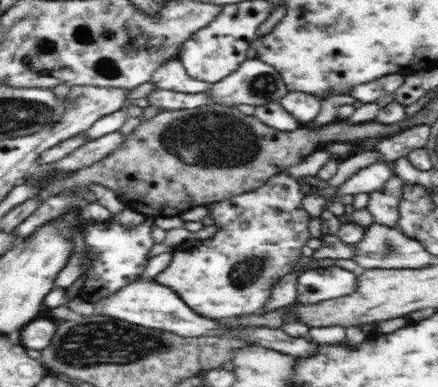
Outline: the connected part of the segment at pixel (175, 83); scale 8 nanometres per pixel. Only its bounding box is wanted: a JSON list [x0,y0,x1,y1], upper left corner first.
[150,57,211,93]

